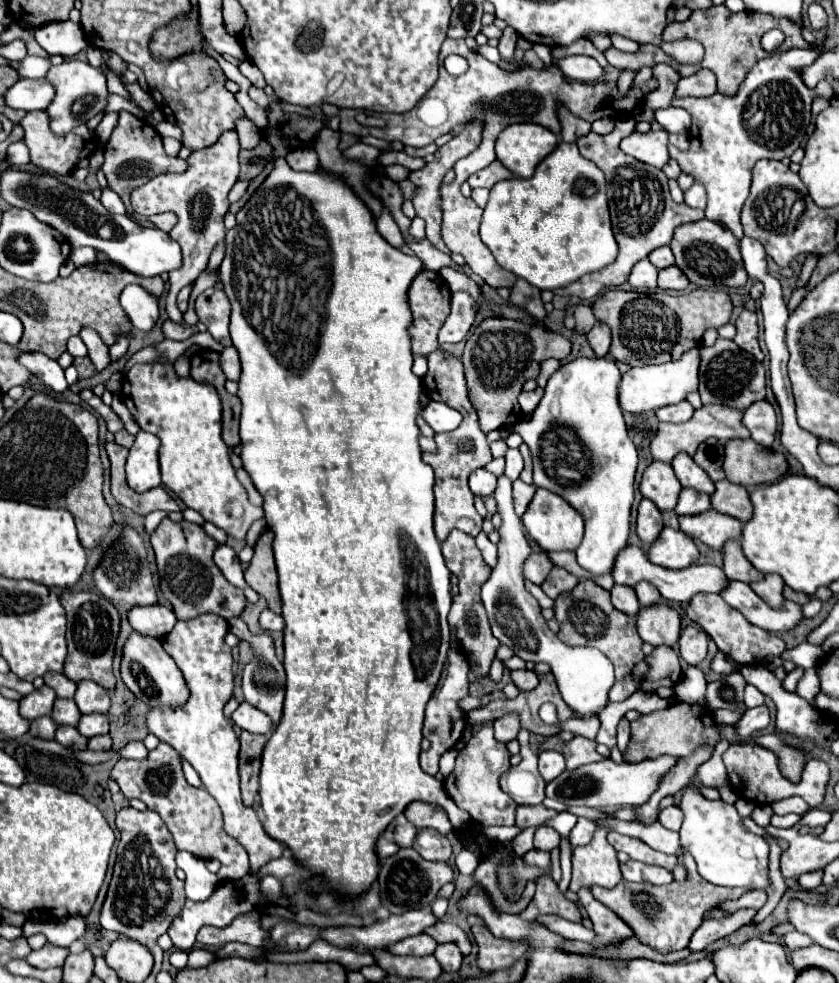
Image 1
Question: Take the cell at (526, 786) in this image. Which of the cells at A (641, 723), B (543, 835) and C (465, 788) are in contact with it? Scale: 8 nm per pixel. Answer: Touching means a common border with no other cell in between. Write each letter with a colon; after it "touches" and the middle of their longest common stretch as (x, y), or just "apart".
A: apart
B: apart
C: touches (505, 791)

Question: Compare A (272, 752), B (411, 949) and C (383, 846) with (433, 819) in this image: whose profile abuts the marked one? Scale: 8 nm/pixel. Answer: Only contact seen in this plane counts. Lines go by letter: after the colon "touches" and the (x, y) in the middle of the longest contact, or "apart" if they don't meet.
A: touches (435, 804)
B: apart
C: apart

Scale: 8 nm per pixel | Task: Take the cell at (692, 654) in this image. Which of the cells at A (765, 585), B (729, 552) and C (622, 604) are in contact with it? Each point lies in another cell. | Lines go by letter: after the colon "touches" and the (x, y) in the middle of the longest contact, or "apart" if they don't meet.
A: apart
B: apart
C: apart

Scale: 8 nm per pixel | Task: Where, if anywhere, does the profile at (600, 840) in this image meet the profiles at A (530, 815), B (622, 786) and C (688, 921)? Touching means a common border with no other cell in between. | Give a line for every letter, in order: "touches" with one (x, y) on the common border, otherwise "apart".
A: apart
B: apart
C: touches (605, 887)

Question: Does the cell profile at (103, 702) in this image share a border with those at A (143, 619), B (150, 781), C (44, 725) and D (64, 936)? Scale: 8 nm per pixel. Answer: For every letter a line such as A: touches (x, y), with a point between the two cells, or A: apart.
A: apart
B: apart
C: apart
D: apart

